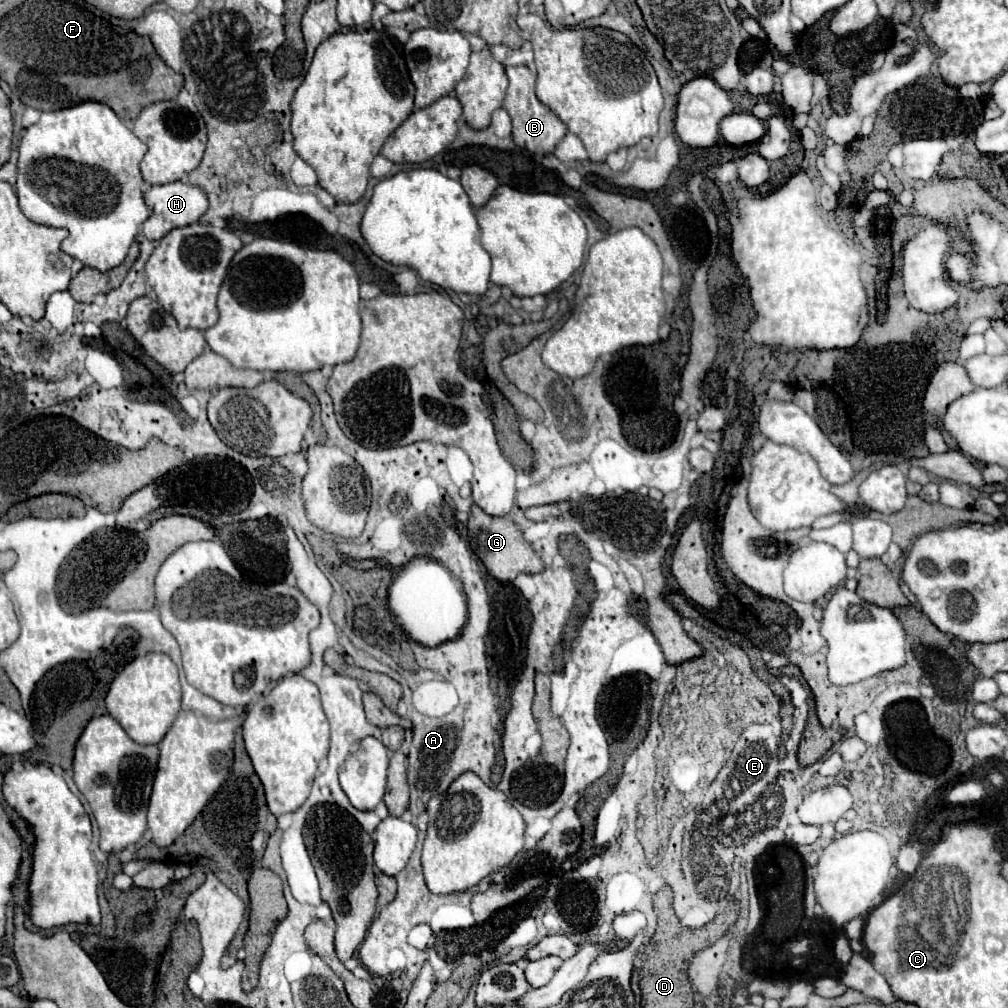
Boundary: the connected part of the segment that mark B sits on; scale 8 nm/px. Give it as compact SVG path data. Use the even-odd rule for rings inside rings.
M507 66L507 78L509 78L509 88L507 96L503 100L503 108L511 116L513 122L513 140L517 146L527 148L529 152L535 154L551 154L555 146L561 142L565 136L567 128L565 124L547 108L543 106L537 96L535 96L535 72L531 72L527 66Z

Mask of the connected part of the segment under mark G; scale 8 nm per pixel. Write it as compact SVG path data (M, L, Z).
M473 506L467 528L469 528L471 550L481 558L481 562L485 564L485 568L489 570L489 574L493 578L497 578L501 582L511 582L521 572L537 574L543 570L543 560L535 554L535 550L523 538L523 532L517 528L517 524L513 520L489 516L479 506Z

